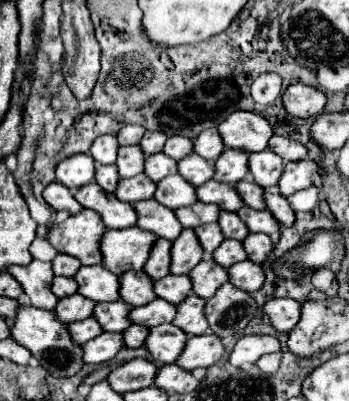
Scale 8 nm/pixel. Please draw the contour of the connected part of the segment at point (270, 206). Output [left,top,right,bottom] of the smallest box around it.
[264,192,296,228]

